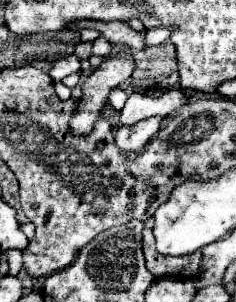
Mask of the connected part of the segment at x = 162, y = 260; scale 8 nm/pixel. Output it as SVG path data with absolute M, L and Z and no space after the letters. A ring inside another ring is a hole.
M144 228L142 248L146 267L156 278L162 276L180 276L180 278L196 278L200 276L200 262L202 252L192 252L192 256L164 256L154 246L154 234L152 228Z

